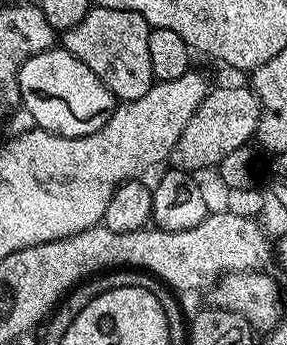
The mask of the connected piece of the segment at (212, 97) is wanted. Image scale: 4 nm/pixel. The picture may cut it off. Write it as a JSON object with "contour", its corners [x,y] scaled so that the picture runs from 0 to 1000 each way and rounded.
{"contour":[[[742,252],[676,325],[676,342],[648,354],[648,377],[620,400],[592,455],[617,490],[672,504],[711,490],[749,490],[829,423],[868,414],[892,394],[892,368],[906,362],[913,316],[906,290],[875,252],[753,255]]]}

